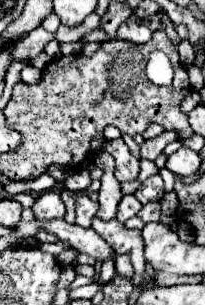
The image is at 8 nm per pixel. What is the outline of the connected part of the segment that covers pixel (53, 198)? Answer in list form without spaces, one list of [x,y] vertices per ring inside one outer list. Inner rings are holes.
[[[53,189],[37,195],[31,209],[35,213],[35,219],[53,219],[53,217],[63,217],[65,215],[65,205],[63,205],[59,193],[53,191]]]

